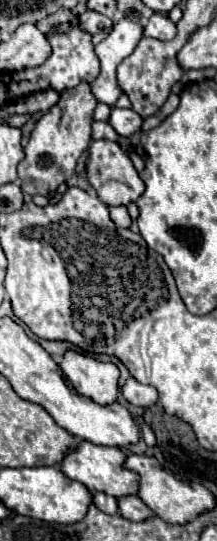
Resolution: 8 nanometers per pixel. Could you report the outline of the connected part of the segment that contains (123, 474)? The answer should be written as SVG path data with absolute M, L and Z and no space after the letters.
M81 439L59 463L59 469L65 473L65 477L83 483L89 491L103 491L107 495L117 497L117 493L137 493L137 473L123 467L125 453L117 447L103 447L95 445L91 441Z

